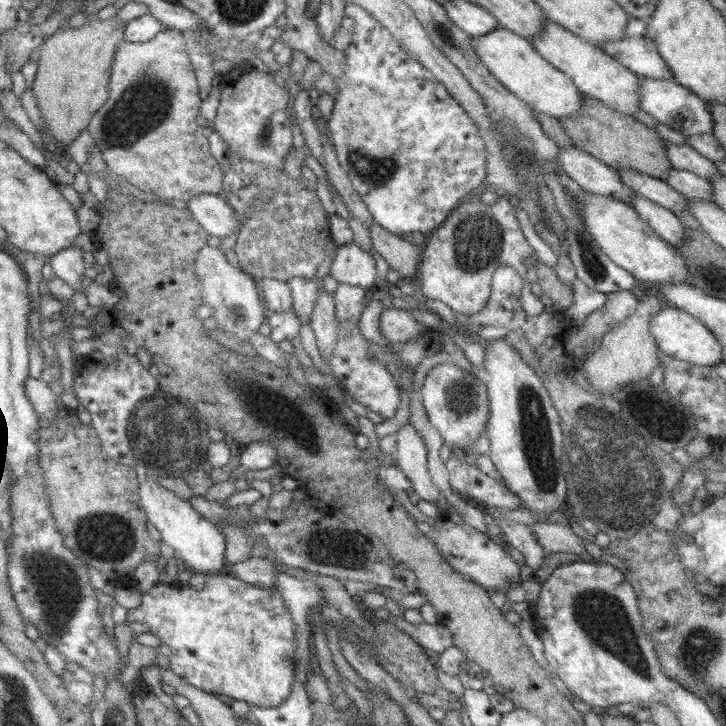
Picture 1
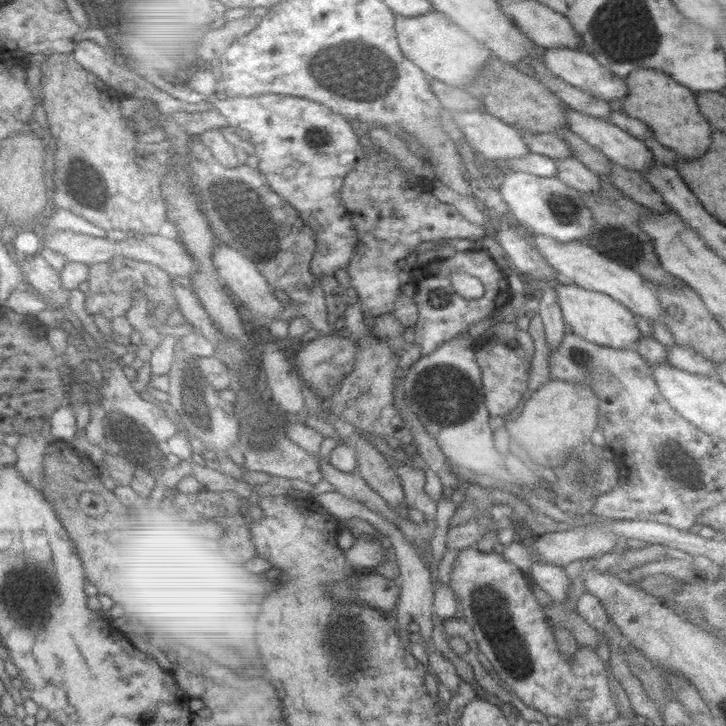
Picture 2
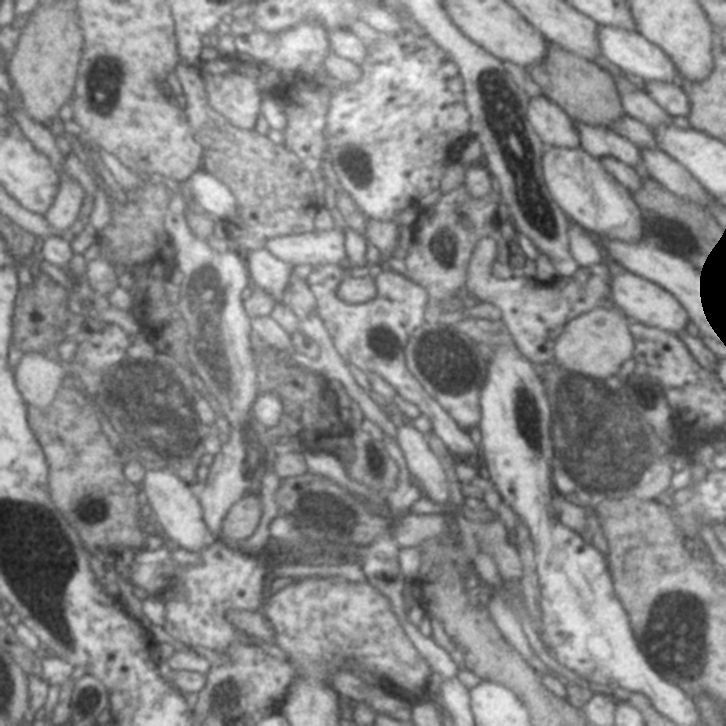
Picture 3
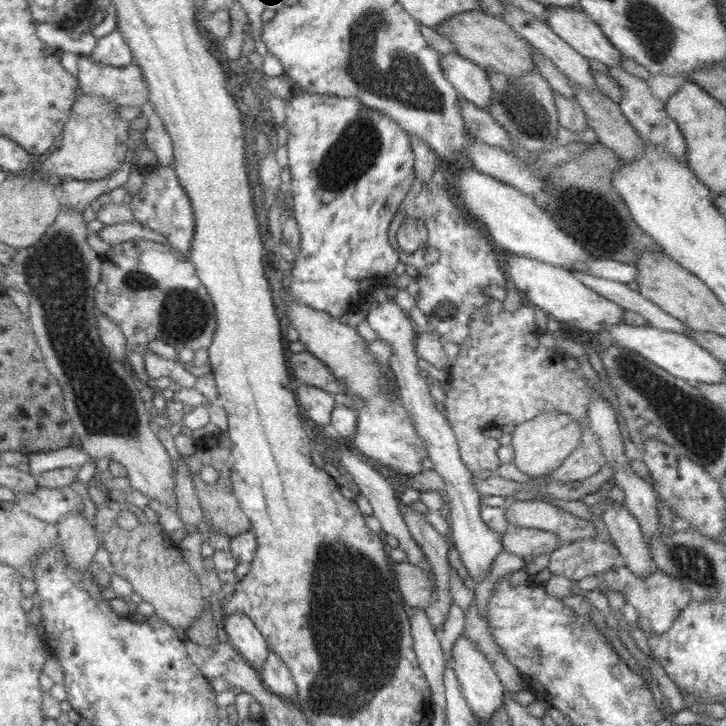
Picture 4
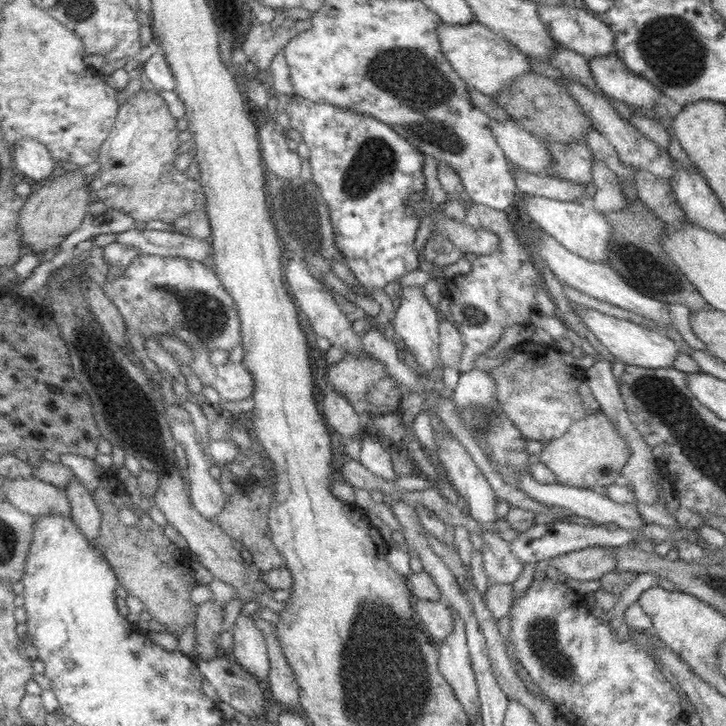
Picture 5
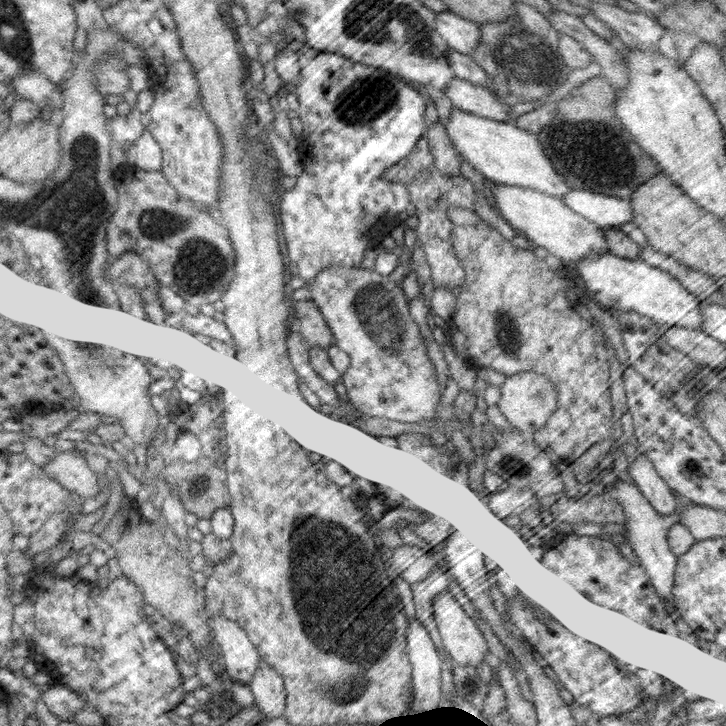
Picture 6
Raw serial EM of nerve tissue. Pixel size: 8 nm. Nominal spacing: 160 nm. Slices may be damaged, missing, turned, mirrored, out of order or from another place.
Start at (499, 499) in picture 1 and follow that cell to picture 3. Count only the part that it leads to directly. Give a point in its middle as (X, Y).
(371, 337)

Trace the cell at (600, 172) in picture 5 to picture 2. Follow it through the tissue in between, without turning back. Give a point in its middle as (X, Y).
(571, 171)

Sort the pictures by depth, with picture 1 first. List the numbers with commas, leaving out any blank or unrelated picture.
1, 3, 2, 5, 4, 6

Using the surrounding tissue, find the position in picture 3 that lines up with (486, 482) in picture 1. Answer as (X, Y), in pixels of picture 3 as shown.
(478, 448)

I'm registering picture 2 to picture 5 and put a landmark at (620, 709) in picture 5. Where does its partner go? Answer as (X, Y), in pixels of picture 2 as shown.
(573, 697)

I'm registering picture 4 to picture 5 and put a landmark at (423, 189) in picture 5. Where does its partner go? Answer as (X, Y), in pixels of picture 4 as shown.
(396, 159)

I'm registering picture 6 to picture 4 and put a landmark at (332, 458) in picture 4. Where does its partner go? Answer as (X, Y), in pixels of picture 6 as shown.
(333, 406)

